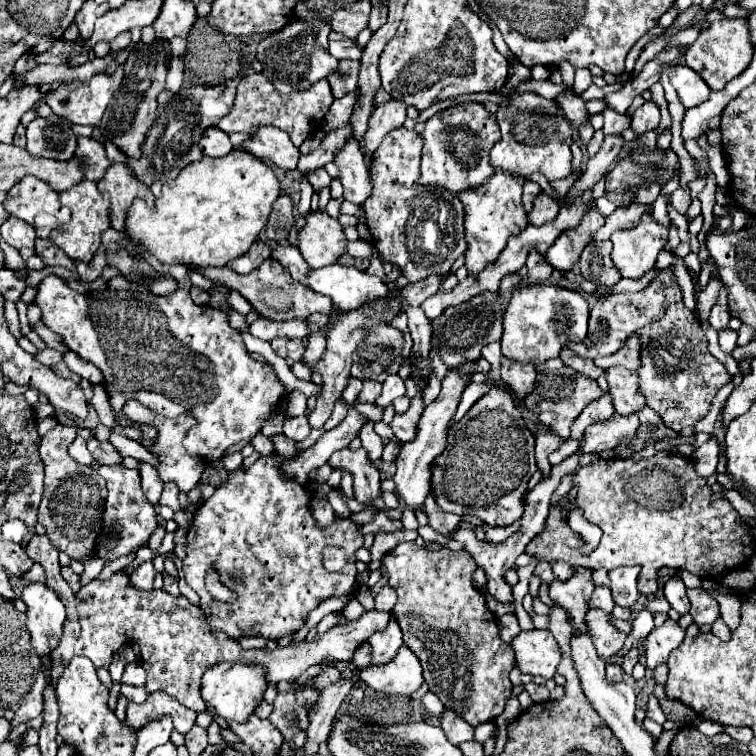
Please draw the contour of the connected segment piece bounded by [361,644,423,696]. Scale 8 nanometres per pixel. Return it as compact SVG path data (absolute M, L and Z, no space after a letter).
M403 644L397 652L397 656L387 662L385 666L367 666L361 670L361 680L379 692L385 694L413 694L421 684L421 664L415 658L415 654Z

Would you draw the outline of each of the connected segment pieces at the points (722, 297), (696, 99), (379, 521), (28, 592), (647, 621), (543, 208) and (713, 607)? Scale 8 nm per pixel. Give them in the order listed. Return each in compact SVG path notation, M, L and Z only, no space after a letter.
M725 286L719 290L719 298L715 302L715 306L711 308L711 316L709 316L709 324L715 328L715 330L723 330L727 328L727 322L731 320L729 316L729 298L727 298L727 290Z
M689 66L671 68L669 80L671 80L671 84L673 84L673 88L685 108L693 108L693 106L703 104L711 94L711 90L703 82L703 78L693 74L693 70Z
M382 510L378 512L375 518L365 524L361 530L363 534L378 533L378 532L394 532L403 528L401 521L391 520Z
M41 582L27 584L21 600L27 604L27 628L31 630L31 644L43 656L57 648L63 622L65 606L49 586Z
M641 610L637 616L635 616L635 620L633 620L633 630L631 630L631 640L633 642L639 642L639 640L643 640L645 636L647 636L647 632L651 632L653 630L653 612L651 610Z
M539 192L533 204L533 210L529 214L529 222L535 226L541 226L545 222L555 220L557 214L559 214L559 202L551 198L547 192Z
M695 588L695 590L687 590L687 596L691 600L691 616L697 626L713 624L719 618L719 606L715 598L709 596L709 592Z

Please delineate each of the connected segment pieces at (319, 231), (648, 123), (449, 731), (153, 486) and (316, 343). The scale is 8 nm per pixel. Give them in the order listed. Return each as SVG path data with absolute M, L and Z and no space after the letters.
M319 210L309 214L305 228L299 232L299 252L309 268L335 264L339 256L347 254L347 238L339 220Z
M645 102L641 108L635 110L631 116L631 130L639 136L643 136L649 130L655 130L659 126L659 108L655 102Z
M445 708L443 714L439 716L439 722L451 744L473 740L473 726L467 726L467 722L463 722L463 718L459 718L453 710Z
M141 460L139 464L141 464L141 468L139 468L141 488L143 488L145 496L147 496L147 500L153 502L153 506L157 506L157 500L159 500L161 490L163 490L163 480L159 478L157 470L155 470L151 464L147 464L147 462L143 462L143 460Z
M325 332L321 334L311 334L309 342L307 342L307 352L305 352L305 360L309 366L315 366L319 362L319 358L325 352Z

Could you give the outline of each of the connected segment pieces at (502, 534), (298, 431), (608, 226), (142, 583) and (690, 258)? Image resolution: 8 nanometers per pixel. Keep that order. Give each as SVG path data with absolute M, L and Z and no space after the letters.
M513 522L511 526L507 526L507 528L491 528L491 526L483 526L483 530L485 530L485 534L487 534L487 540L489 542L503 542L503 540L507 540L511 534L515 534L517 532L517 528L519 528L519 522Z
M305 416L285 418L285 422L283 422L283 434L285 434L287 438L297 440L297 442L305 440L305 438L309 436L309 432L311 432L311 426L309 426L309 422L307 422Z
M631 204L629 208L617 208L611 216L607 216L605 226L599 228L599 230L591 236L591 242L609 240L609 236L611 236L615 230L625 230L625 228L635 226L635 222L639 222L639 218L643 216L643 210L647 210L647 206L643 206L643 204Z
M151 560L135 566L135 570L131 572L133 586L139 586L141 590L151 590L153 588L153 578L155 578L155 570L153 570Z
M690 252L687 256L684 257L683 261L686 268L690 272L691 277L698 277L701 270L698 254Z

